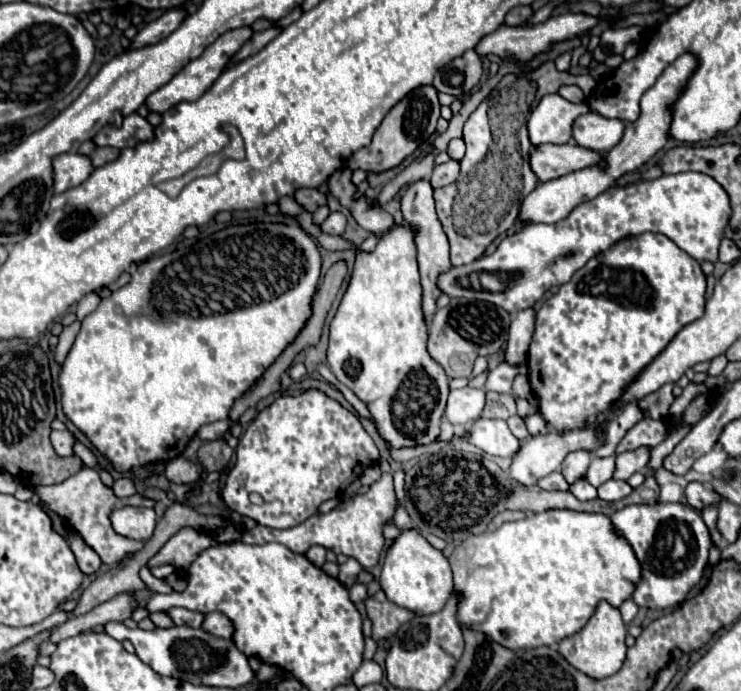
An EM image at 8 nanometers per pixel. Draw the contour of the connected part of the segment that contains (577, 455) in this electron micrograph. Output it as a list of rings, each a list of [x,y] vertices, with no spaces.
[[[580,449],[580,451],[566,455],[566,459],[562,463],[562,475],[566,477],[568,483],[574,483],[576,479],[586,475],[590,457],[592,457],[592,451],[588,451],[588,449]]]

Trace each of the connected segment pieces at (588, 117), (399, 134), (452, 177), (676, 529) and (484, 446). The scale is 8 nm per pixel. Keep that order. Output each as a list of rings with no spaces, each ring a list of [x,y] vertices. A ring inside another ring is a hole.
[[[596,113],[580,115],[572,125],[572,137],[580,147],[592,151],[610,151],[622,137],[624,123],[618,119],[606,119]]]
[[[424,85],[424,87],[410,91],[408,97],[404,97],[404,101],[394,105],[390,113],[384,117],[384,121],[374,133],[372,143],[362,147],[348,159],[348,167],[378,173],[378,171],[386,171],[386,169],[400,165],[410,153],[414,153],[420,147],[420,143],[424,143],[436,131],[438,117],[440,117],[438,91],[432,85]]]
[[[452,159],[446,161],[444,165],[436,165],[434,177],[430,177],[432,187],[444,187],[444,185],[454,183],[458,177],[458,171],[460,171],[460,165],[458,165],[458,161],[452,161]]]
[[[656,503],[656,505],[628,505],[612,517],[614,527],[628,539],[640,565],[642,581],[632,595],[636,605],[650,609],[676,607],[684,601],[688,591],[702,579],[712,547],[708,529],[700,513],[682,503]]]
[[[476,419],[474,423],[466,425],[466,429],[472,431],[468,443],[490,455],[512,457],[520,447],[520,441],[512,435],[508,423],[502,419]]]

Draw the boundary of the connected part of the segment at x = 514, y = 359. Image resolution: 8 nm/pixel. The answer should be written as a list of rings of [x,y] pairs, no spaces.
[[[518,311],[510,323],[508,331],[508,345],[506,345],[506,363],[510,365],[524,365],[528,345],[534,333],[534,311]]]

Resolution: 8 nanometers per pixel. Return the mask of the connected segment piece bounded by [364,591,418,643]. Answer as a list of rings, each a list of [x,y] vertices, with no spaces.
[[[376,591],[372,597],[364,601],[364,605],[366,605],[368,619],[372,621],[372,639],[376,643],[380,643],[384,637],[394,635],[396,629],[408,619],[418,617],[414,611],[390,603],[384,591]]]

